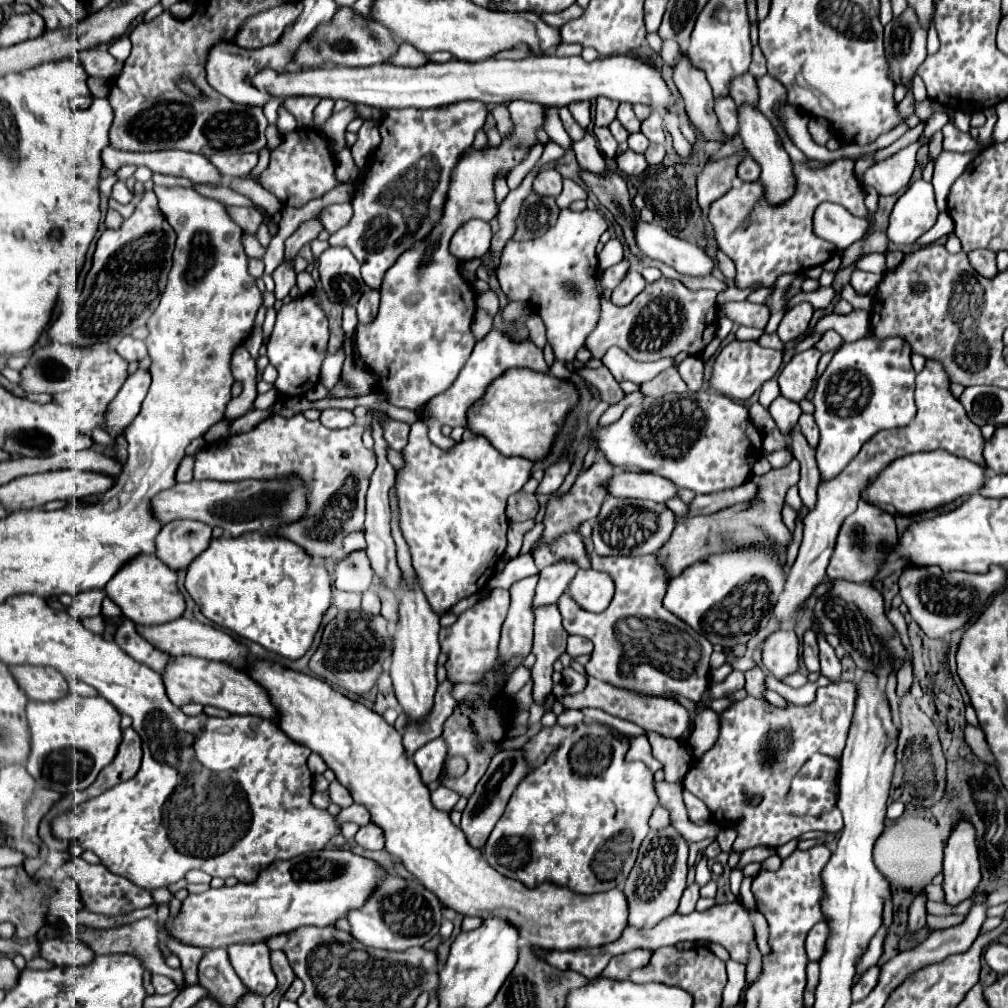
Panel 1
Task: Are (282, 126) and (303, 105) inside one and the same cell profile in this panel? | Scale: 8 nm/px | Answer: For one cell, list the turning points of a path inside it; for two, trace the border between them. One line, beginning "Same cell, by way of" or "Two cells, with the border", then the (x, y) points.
Two cells, with the border (282, 105), (285, 107), (285, 110), (288, 110), (296, 118), (298, 129)

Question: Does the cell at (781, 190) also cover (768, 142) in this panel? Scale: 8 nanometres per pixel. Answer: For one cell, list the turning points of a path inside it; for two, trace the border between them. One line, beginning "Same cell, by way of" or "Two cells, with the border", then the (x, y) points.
Same cell, by way of (774, 166)

